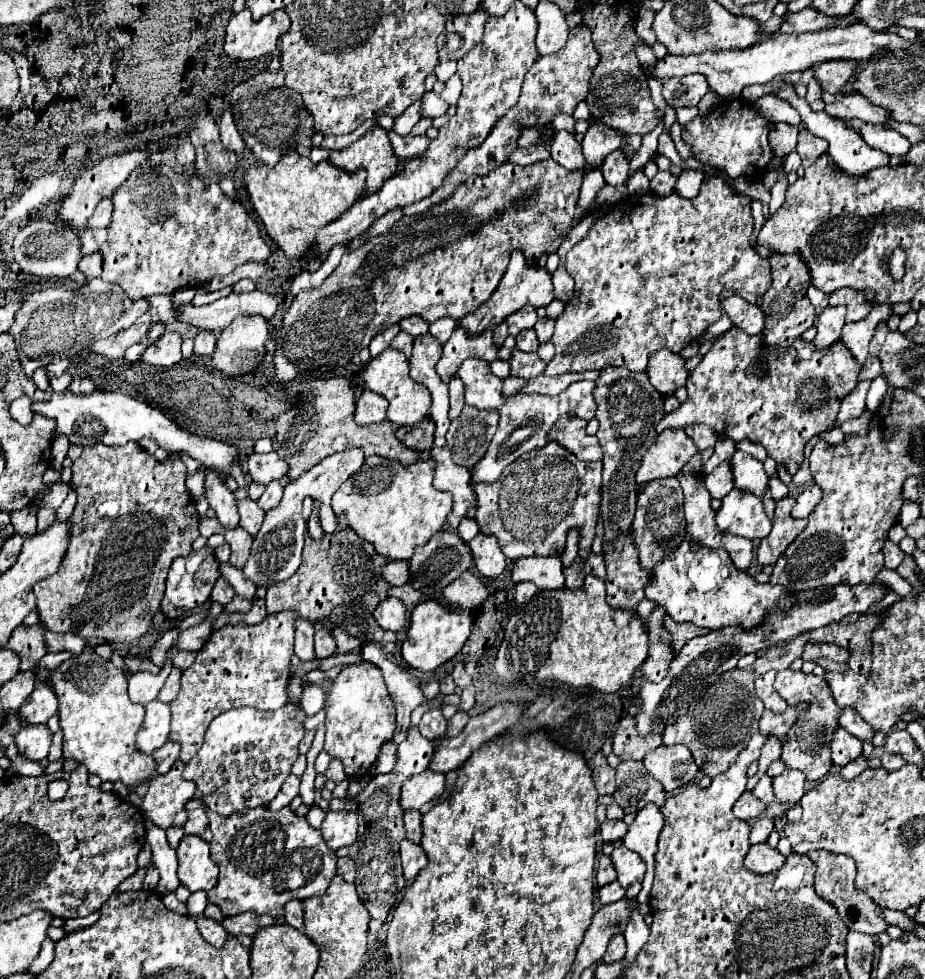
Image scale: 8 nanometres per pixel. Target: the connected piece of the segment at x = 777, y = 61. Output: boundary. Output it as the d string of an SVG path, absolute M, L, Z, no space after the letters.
M855 22L851 26L835 26L827 30L817 30L817 32L775 32L773 36L761 38L759 42L751 44L745 50L713 50L705 54L691 54L691 56L673 56L667 54L665 58L657 60L653 66L651 74L665 82L671 76L683 78L687 74L703 74L719 96L723 98L739 98L741 90L749 84L767 84L779 74L789 74L797 72L803 68L809 68L819 62L829 62L829 60L867 60L871 54L883 50L883 48L899 48L905 46L907 42L899 38L897 34L885 32L885 34L875 34L869 26L863 26L861 22Z

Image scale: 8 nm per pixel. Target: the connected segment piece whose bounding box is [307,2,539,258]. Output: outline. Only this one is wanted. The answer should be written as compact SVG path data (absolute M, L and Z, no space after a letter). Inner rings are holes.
M513 2L511 8L497 18L489 18L485 24L485 34L479 46L469 50L461 60L457 74L463 80L463 92L457 104L455 116L449 118L445 126L439 128L439 136L431 142L427 152L419 158L409 160L403 170L395 174L395 178L389 178L383 188L371 196L361 198L351 206L351 210L343 212L339 218L323 226L315 234L315 242L307 252L307 258L315 254L329 252L335 244L345 244L351 238L363 234L379 216L393 208L403 208L413 202L419 202L427 198L427 194L433 194L445 180L445 176L455 168L459 158L469 148L475 148L483 144L483 140L493 130L495 122L505 116L509 108L513 108L521 94L521 84L525 72L535 64L539 58L539 50L535 48L535 34L537 34L537 18L531 8L527 8L523 2Z

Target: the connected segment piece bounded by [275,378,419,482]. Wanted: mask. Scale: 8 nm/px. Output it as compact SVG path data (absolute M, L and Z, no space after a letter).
M329 378L329 380L309 380L301 382L301 406L299 410L285 412L277 420L277 436L275 436L275 452L291 460L289 462L289 472L287 478L295 482L303 472L311 470L315 464L319 464L327 454L335 450L345 450L347 446L363 446L365 448L365 458L369 456L383 456L389 460L397 460L403 466L411 466L419 462L419 454L413 450L407 450L397 438L395 430L389 420L379 426L359 426L353 420L353 410L355 410L355 394L345 378Z

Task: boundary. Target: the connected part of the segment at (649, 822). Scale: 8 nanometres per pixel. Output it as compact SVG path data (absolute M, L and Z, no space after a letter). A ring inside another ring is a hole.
M647 804L643 810L639 810L637 818L631 822L623 844L637 852L643 862L647 864L647 874L643 880L643 888L639 892L639 902L641 904L649 904L649 890L651 890L651 882L653 882L653 872L655 872L655 850L657 850L657 838L659 832L663 828L663 814L659 812L659 806L651 806Z

